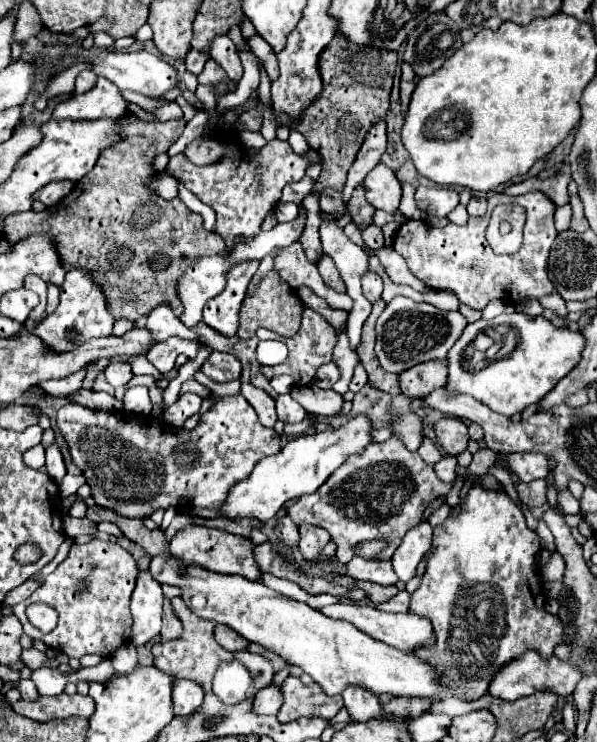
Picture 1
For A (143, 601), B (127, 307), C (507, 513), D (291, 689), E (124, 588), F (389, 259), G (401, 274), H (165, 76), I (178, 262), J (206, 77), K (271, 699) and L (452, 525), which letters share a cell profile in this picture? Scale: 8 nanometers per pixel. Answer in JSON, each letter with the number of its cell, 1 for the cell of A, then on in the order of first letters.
{"A":1,"B":2,"C":3,"D":4,"E":5,"F":6,"G":6,"H":7,"I":2,"J":8,"K":9,"L":3}

